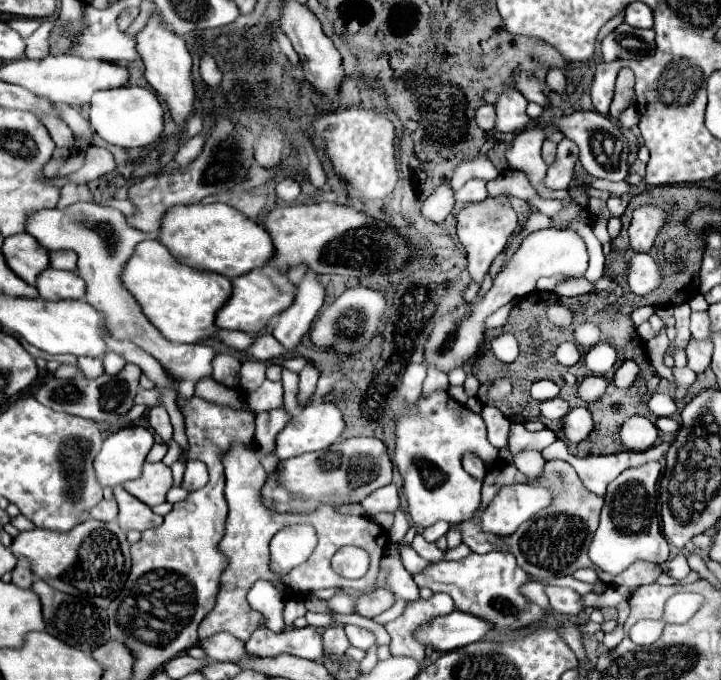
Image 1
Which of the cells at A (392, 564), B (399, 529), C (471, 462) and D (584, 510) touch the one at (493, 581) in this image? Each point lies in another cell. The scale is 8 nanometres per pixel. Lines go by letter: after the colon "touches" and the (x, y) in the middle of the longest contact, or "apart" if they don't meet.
A: touches (414, 581)
B: apart
C: apart
D: touches (504, 552)

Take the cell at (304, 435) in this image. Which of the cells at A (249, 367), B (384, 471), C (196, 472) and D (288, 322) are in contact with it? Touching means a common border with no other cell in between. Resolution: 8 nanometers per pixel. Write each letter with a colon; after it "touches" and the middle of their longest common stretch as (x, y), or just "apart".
A: apart
B: touches (312, 451)
C: apart
D: apart

